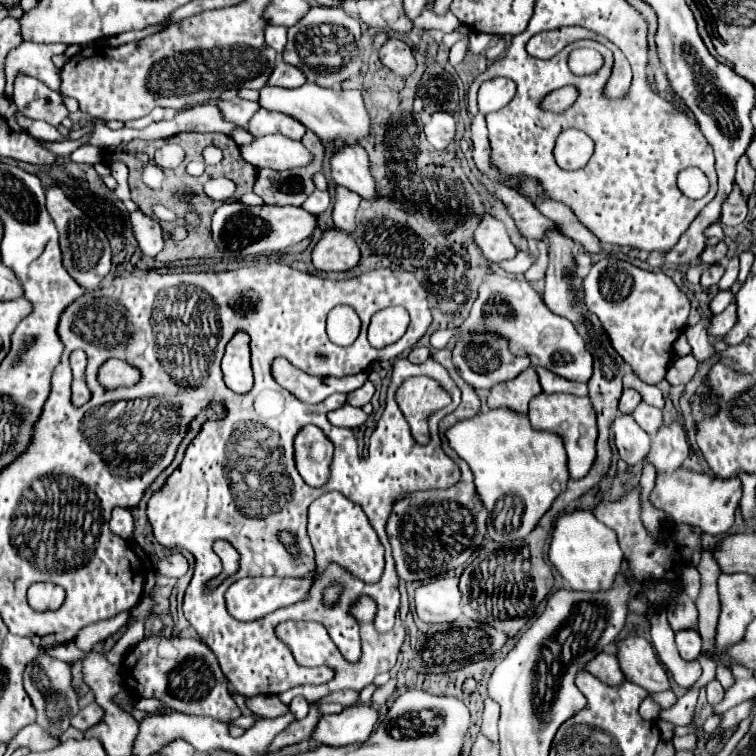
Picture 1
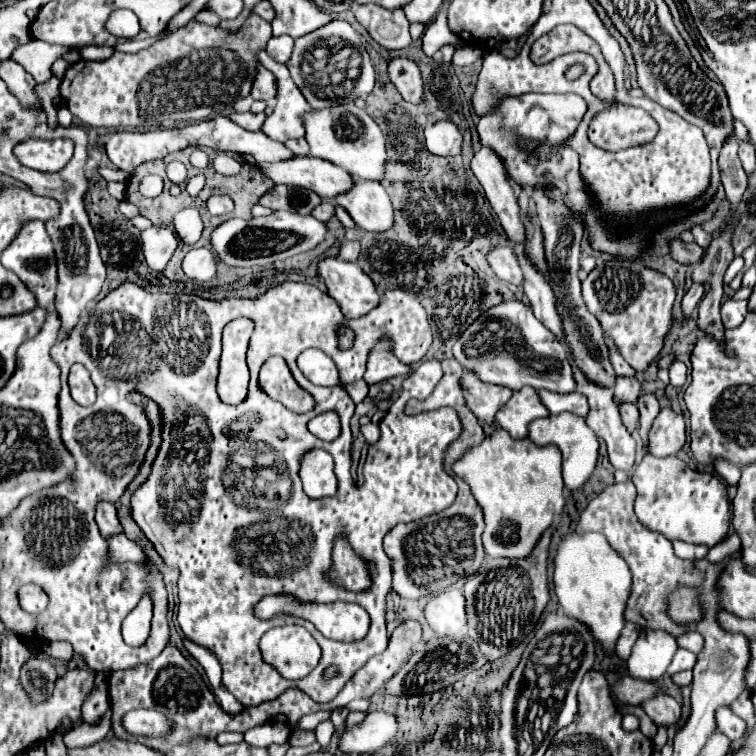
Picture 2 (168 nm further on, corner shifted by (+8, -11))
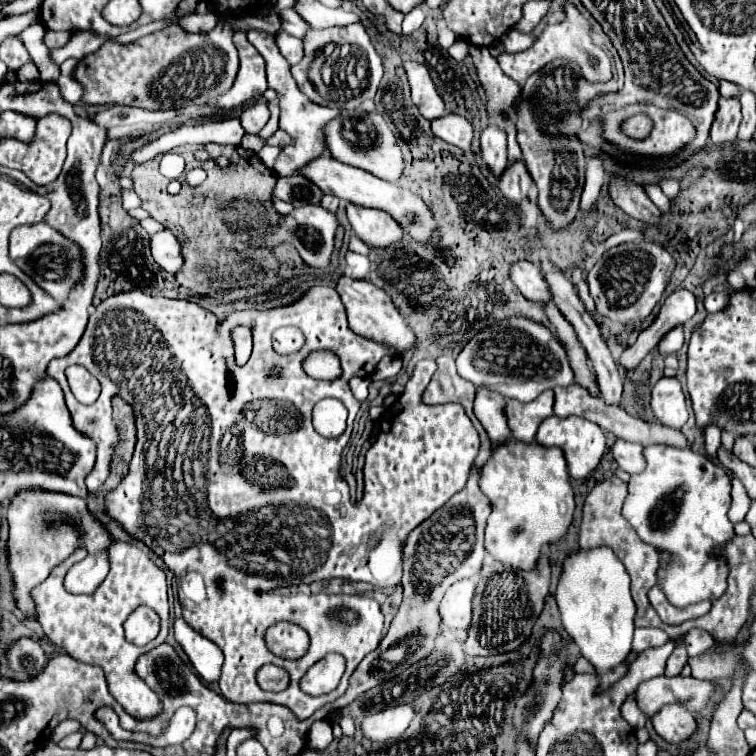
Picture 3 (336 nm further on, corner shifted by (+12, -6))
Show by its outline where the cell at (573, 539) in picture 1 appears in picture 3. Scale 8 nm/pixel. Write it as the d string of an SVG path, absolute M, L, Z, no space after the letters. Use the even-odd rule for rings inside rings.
M600 547L596 551L578 551L564 561L564 571L556 589L556 601L566 633L580 647L582 657L588 659L596 669L600 681L596 693L600 695L628 673L628 655L632 653L636 615L628 573L616 555L608 551L608 547Z

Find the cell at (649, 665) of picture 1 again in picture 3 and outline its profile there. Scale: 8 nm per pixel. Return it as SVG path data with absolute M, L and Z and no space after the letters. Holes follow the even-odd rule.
M680 705L662 707L660 713L652 717L652 725L656 733L674 745L690 741L690 737L698 731L698 723L690 711L684 711Z

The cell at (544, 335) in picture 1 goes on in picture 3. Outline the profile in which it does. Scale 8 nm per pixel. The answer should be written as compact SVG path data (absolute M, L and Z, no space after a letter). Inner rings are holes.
M504 319L490 325L462 349L456 367L460 377L472 381L476 387L488 387L506 399L520 399L522 403L530 403L546 389L570 387L574 383L574 371L564 347L554 339L550 329L530 319Z

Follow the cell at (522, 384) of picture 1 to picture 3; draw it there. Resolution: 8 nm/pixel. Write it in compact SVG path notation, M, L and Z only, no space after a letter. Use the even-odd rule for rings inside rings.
M544 391L538 399L534 399L532 403L520 403L510 399L506 403L506 417L508 417L508 425L512 429L512 437L524 443L532 443L534 435L538 431L538 425L554 415L554 393L552 391Z

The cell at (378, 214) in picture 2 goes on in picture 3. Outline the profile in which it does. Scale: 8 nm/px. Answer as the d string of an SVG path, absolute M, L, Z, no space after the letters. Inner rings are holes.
M352 203L346 205L346 211L354 235L362 239L368 247L386 249L390 245L400 243L404 233L400 231L400 225L392 217L384 215L384 211L352 207Z

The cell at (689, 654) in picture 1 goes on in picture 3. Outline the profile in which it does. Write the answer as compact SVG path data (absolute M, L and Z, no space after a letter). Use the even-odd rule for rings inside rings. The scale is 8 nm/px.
M684 647L674 649L672 655L670 655L668 661L666 661L666 671L664 671L664 675L668 675L668 677L680 675L682 667L686 665L686 661L688 661L688 653L686 653L686 649L684 649Z

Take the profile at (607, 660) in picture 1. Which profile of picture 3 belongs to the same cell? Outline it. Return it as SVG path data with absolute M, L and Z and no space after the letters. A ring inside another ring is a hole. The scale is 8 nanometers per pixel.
M658 675L650 681L640 683L636 689L638 707L648 715L656 715L664 705L680 703L690 713L702 713L716 693L716 683L696 677L666 677Z

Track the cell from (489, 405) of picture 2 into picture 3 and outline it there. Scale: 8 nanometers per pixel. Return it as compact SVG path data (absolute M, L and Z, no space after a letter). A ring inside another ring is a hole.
M484 387L478 389L474 401L474 415L484 425L494 447L504 445L510 439L510 427L504 415L504 407L506 407L506 399L500 393Z

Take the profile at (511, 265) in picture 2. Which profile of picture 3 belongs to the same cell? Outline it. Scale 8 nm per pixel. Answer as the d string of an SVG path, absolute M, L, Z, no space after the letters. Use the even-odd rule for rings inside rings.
M520 261L520 263L512 265L512 281L520 289L520 293L526 295L530 301L536 301L542 305L552 301L548 281L538 265L528 263L528 261Z

